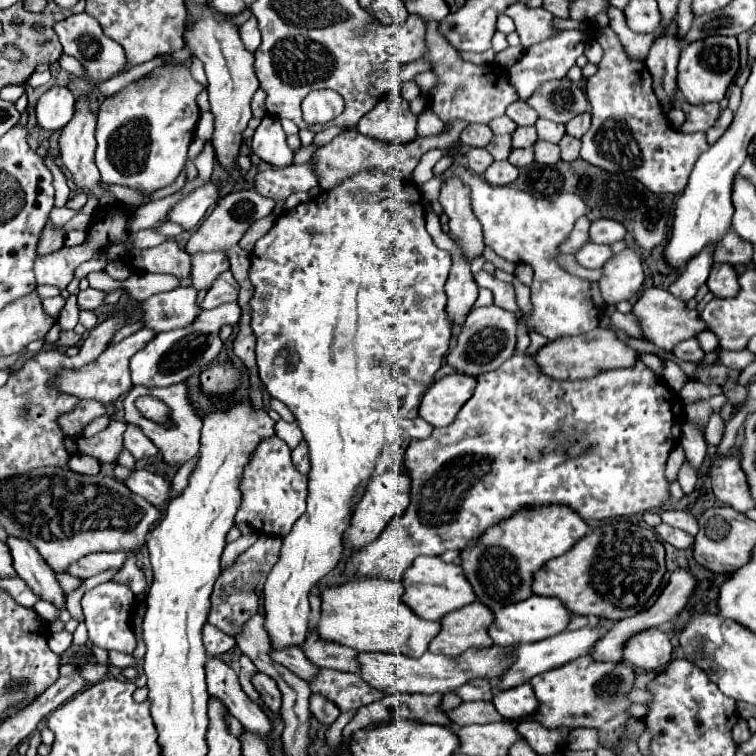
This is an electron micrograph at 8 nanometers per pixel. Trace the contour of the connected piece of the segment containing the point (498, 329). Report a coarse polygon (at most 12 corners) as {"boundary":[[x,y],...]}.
{"boundary":[[474,308],[446,362],[470,376],[516,352],[518,318]]}

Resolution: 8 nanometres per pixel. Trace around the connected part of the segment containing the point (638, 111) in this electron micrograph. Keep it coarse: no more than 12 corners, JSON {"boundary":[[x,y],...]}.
{"boundary":[[610,28],[586,80],[580,158],[682,194],[704,132],[660,114],[652,76]]}

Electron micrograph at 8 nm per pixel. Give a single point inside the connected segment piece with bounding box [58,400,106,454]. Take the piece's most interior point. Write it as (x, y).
(85, 410)

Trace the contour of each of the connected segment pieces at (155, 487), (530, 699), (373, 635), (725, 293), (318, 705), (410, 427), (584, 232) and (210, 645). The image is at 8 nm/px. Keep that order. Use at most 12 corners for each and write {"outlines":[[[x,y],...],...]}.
{"outlines":[[[136,470],[124,484],[154,506],[172,500],[172,482]],[[528,682],[498,690],[492,702],[504,718],[532,714],[538,698]],[[400,582],[322,590],[318,638],[420,658],[440,622],[400,600]],[[714,262],[708,288],[718,298],[736,296],[738,274],[732,264]],[[322,694],[310,696],[312,716],[332,724],[340,710]],[[422,418],[404,420],[404,432],[416,440],[426,438],[434,428]],[[582,216],[560,252],[576,254],[588,244],[590,220]],[[206,624],[202,640],[208,656],[226,654],[236,642]]]}

